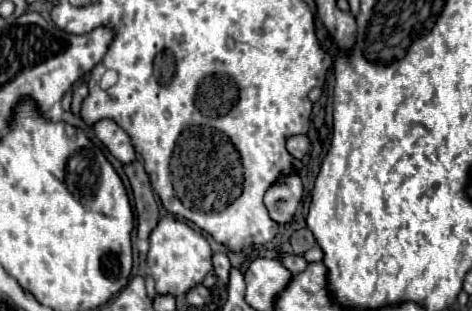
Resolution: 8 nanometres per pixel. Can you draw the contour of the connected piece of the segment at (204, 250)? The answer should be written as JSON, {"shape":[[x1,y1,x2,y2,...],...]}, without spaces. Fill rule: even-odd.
{"shape":[[166,215,158,221,156,229,150,235,148,267,156,281,158,295,186,295,192,287,200,285,204,277,212,271,212,249,208,241,200,233,190,229,184,221]]}

